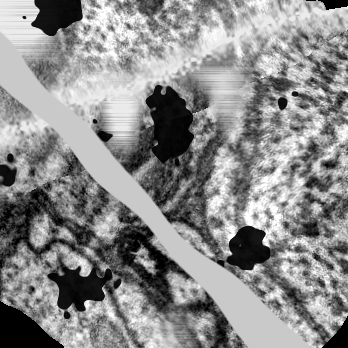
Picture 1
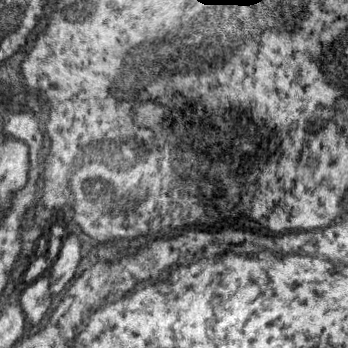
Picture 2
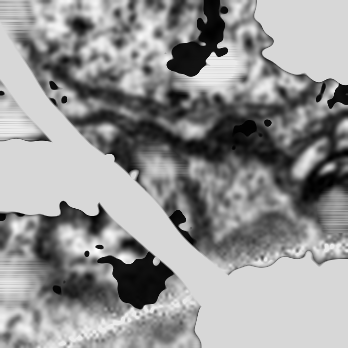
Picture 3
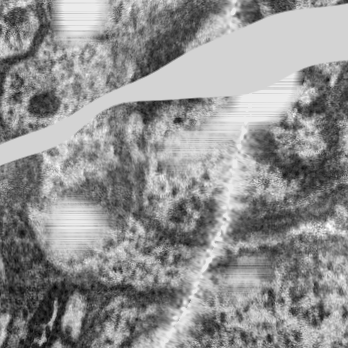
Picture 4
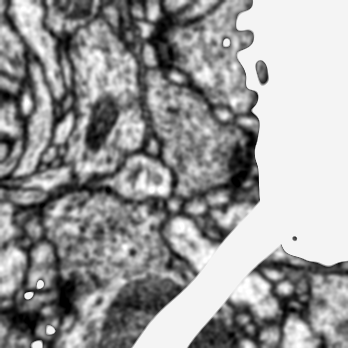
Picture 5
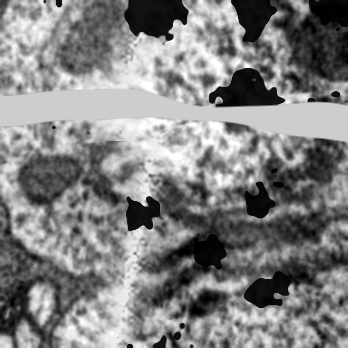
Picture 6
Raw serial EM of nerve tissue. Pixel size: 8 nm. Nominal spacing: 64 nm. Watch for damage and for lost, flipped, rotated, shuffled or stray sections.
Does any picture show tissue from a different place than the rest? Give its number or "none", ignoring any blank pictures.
5

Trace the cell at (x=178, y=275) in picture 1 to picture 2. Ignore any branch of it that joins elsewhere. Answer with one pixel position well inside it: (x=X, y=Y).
(x=37, y=297)

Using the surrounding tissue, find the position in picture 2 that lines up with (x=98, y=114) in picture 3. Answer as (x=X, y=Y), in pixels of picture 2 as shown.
(x=288, y=241)

